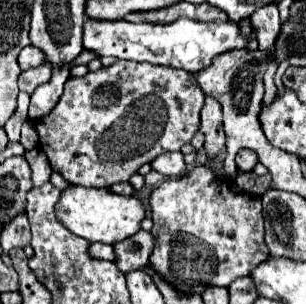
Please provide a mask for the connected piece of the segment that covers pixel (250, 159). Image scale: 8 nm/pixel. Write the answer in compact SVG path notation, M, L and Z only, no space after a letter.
M240 150L236 154L236 166L242 170L242 172L250 172L254 170L254 166L258 164L258 158L252 150Z

